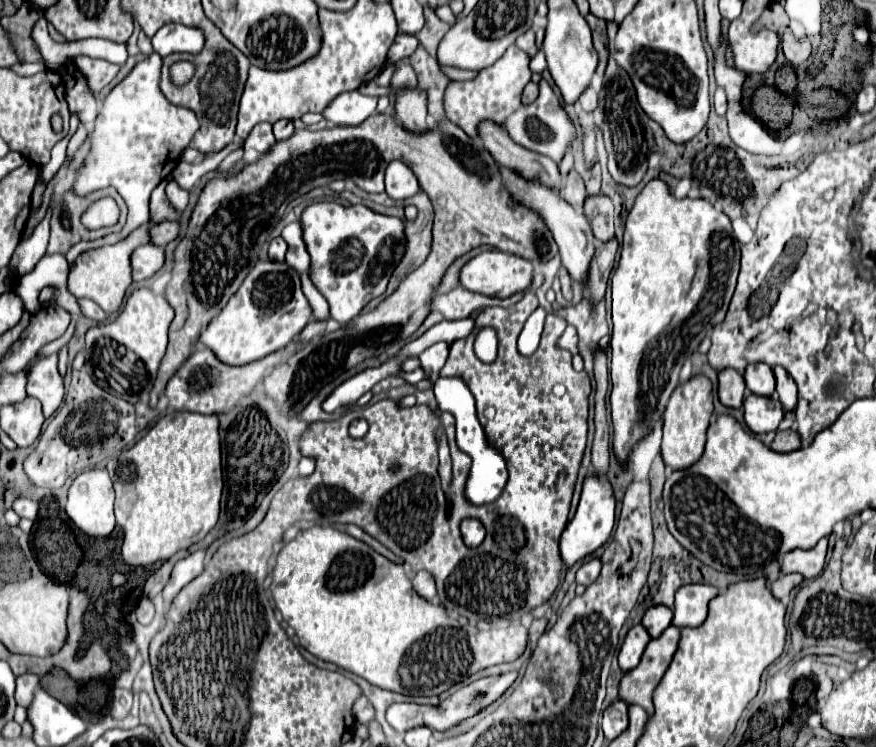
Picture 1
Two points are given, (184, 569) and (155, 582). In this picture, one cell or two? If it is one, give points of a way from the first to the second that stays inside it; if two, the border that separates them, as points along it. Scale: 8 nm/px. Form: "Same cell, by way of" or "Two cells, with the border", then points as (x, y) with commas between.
Two cells, with the border (160, 596), (163, 591), (163, 588), (165, 587), (165, 584), (169, 581), (173, 566), (180, 559), (183, 559), (184, 555)

